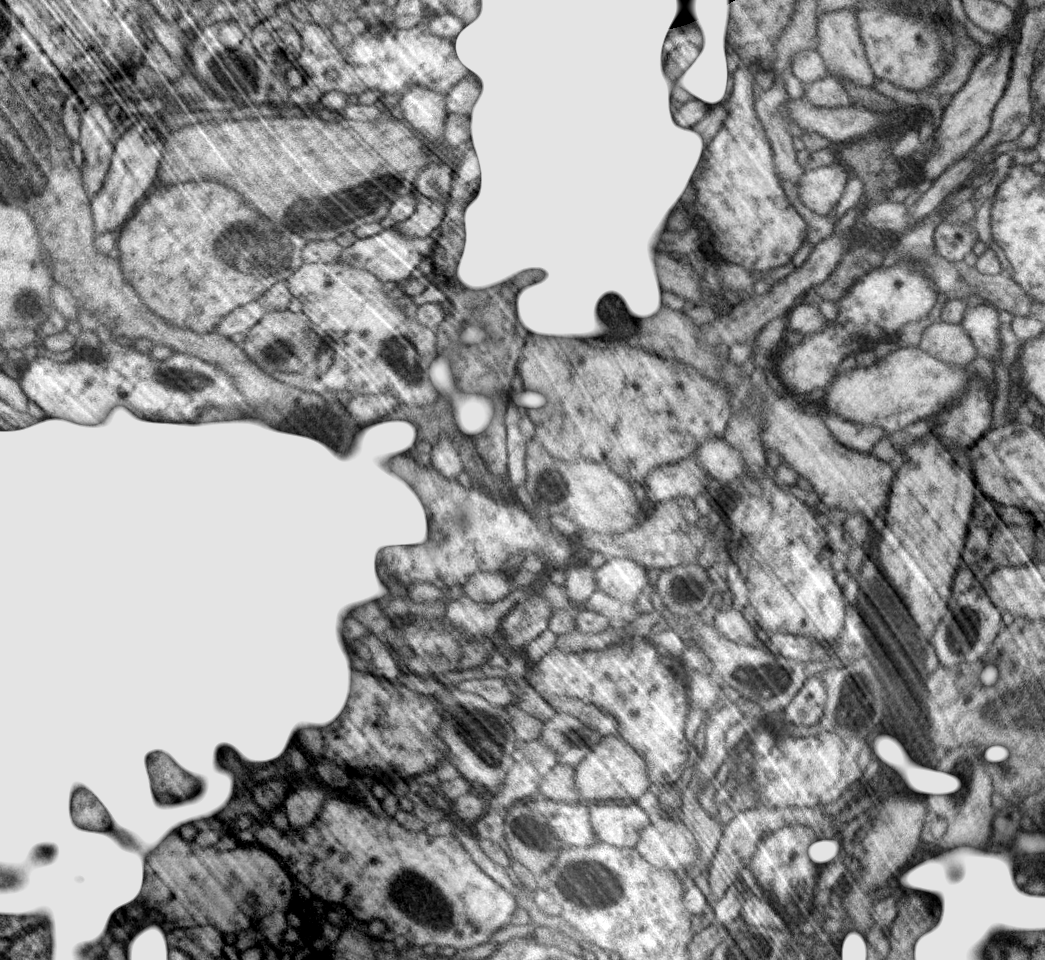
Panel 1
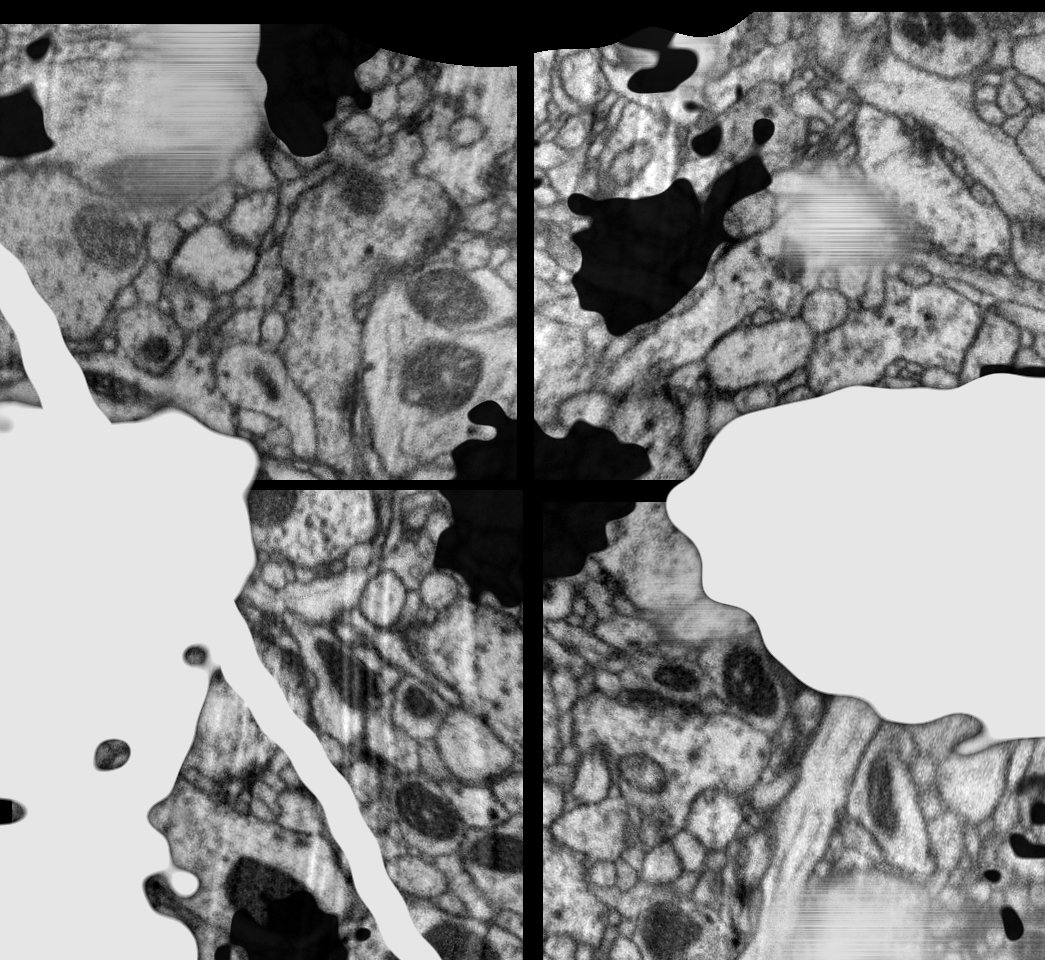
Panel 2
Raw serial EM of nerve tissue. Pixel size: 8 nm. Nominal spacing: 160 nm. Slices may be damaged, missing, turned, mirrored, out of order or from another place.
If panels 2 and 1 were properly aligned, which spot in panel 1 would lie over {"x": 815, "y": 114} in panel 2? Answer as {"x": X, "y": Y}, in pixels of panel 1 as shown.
{"x": 944, "y": 154}

